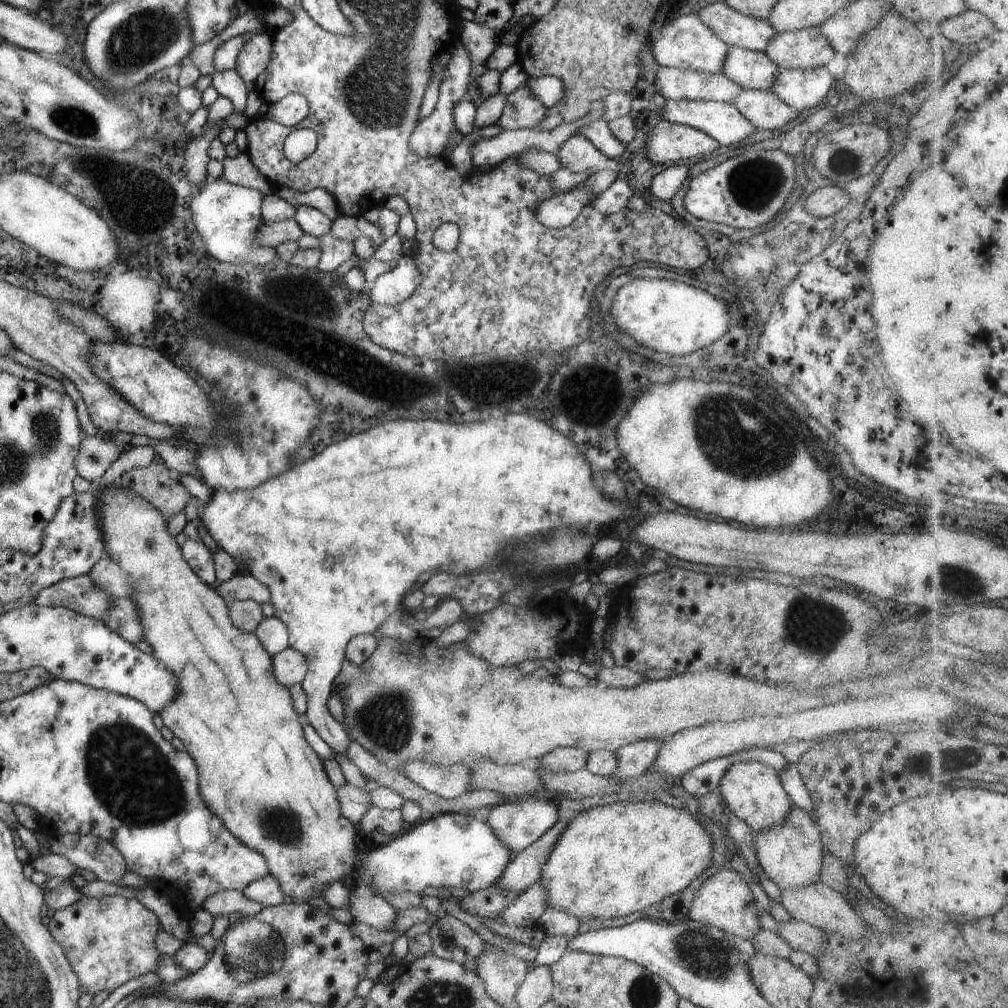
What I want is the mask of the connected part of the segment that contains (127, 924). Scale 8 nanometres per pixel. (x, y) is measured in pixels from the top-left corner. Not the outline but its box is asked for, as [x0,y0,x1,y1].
[46,894,161,995]

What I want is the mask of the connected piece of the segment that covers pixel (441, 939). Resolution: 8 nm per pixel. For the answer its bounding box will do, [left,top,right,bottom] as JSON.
[430,913,485,962]

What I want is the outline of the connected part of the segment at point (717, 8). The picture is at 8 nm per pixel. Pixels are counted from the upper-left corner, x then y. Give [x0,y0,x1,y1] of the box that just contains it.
[696,2,777,52]

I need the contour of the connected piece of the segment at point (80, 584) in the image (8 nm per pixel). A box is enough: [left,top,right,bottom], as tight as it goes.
[32,574,114,619]

